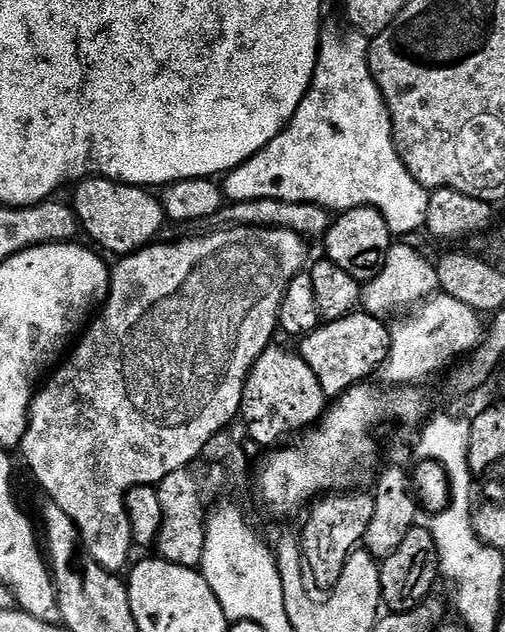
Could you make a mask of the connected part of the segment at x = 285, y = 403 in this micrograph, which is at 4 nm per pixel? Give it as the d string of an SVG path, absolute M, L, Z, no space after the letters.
M277 347L266 348L255 362L245 383L240 410L243 420L245 416L245 428L250 438L264 450L276 449L290 438L314 427L327 411L327 397L315 371L311 370L297 350L288 352L285 348Z

